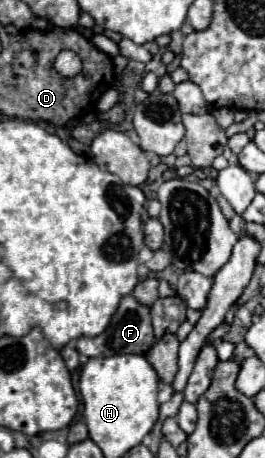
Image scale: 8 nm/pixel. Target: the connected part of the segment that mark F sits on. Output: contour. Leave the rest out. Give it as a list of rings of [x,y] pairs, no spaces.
[[[132,294],[124,296],[120,302],[120,308],[112,316],[110,326],[94,338],[78,338],[76,350],[86,356],[114,356],[114,354],[146,354],[152,344],[156,342],[150,322],[150,308],[142,306]]]

